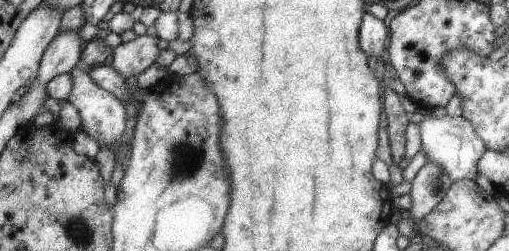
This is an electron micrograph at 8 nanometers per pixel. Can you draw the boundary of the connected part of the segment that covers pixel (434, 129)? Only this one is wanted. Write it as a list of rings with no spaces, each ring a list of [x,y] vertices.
[[[424,113],[424,119],[417,126],[420,148],[425,152],[427,161],[437,163],[442,168],[442,173],[452,182],[461,179],[474,180],[477,173],[476,162],[486,148],[466,118],[450,117],[447,114],[441,118],[430,118]]]

